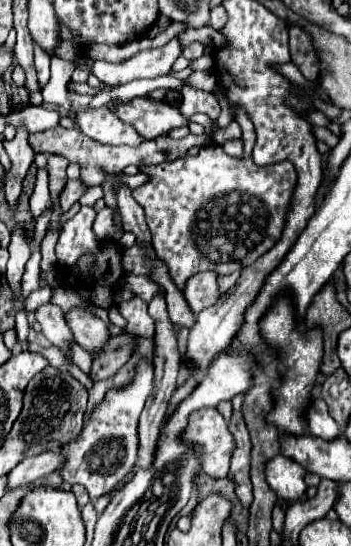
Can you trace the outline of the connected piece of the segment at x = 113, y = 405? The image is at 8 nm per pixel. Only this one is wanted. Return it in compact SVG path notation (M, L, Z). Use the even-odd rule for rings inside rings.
M141 360L131 386L119 392L109 392L105 396L105 402L93 410L89 422L83 426L81 436L61 448L61 452L65 454L61 476L69 484L85 486L91 500L97 500L99 496L107 494L117 482L121 482L133 470L137 462L137 420L151 390L153 362Z

